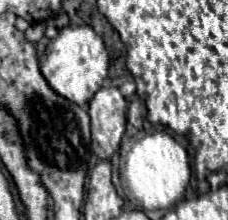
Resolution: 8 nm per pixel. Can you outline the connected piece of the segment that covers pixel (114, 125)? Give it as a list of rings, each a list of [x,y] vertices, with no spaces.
[[[99,88],[89,102],[91,150],[97,158],[109,160],[125,134],[127,102],[117,88]]]

